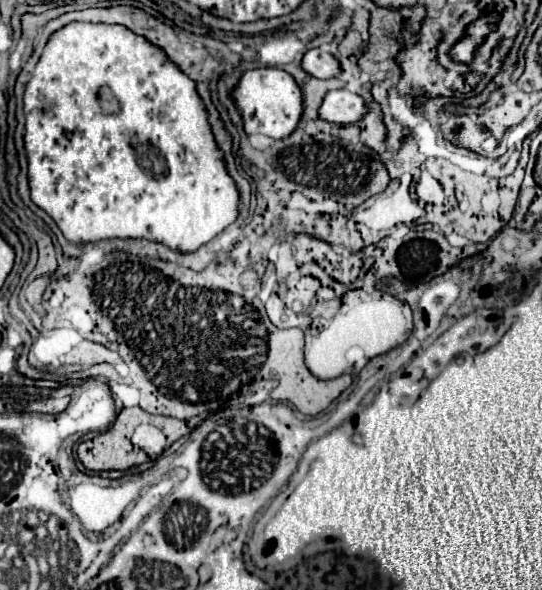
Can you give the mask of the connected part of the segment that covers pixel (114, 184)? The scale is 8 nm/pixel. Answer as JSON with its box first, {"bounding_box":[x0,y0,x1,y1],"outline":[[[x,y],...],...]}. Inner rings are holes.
{"bounding_box":[23,21,239,253],"outline":[[[73,21],[67,23],[65,27],[57,29],[47,45],[43,47],[43,53],[39,61],[35,63],[33,75],[25,85],[23,93],[23,113],[25,113],[25,149],[27,149],[27,175],[29,175],[29,191],[31,191],[31,201],[41,207],[57,227],[61,229],[63,237],[69,243],[75,245],[85,245],[85,243],[95,243],[103,239],[149,239],[155,243],[161,243],[177,253],[193,253],[201,245],[209,243],[215,235],[219,235],[225,227],[229,227],[237,217],[239,217],[239,189],[233,177],[227,171],[227,163],[223,159],[223,151],[219,149],[213,131],[207,123],[209,115],[205,111],[203,99],[197,93],[197,85],[193,79],[189,79],[179,65],[175,65],[167,53],[147,41],[143,35],[133,33],[125,25],[111,25],[111,23],[85,23],[85,21]],[[107,85],[115,97],[121,103],[121,109],[117,113],[105,115],[99,107],[97,101],[97,87]]]}

